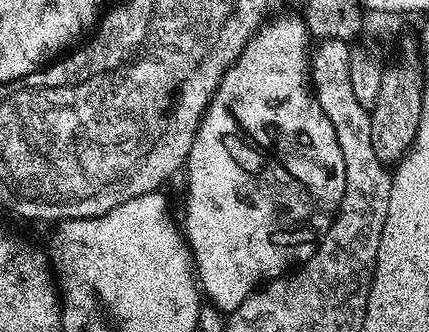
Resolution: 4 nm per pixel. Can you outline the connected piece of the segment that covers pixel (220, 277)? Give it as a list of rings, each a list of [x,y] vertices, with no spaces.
[[[274,16],[269,19],[265,24],[258,27],[257,34],[253,34],[248,40],[248,44],[244,48],[244,52],[240,52],[240,56],[234,65],[228,68],[228,72],[222,78],[222,83],[218,86],[218,90],[214,93],[214,99],[208,104],[206,114],[202,118],[200,128],[196,132],[196,140],[192,144],[190,154],[186,158],[186,165],[184,167],[184,175],[186,174],[186,226],[184,225],[184,238],[188,243],[189,250],[192,255],[196,277],[201,290],[204,295],[205,301],[210,302],[218,310],[229,312],[240,308],[240,304],[244,304],[244,300],[250,294],[253,294],[259,286],[270,282],[274,278],[280,278],[283,274],[287,273],[291,268],[297,267],[299,264],[304,264],[314,254],[314,251],[319,242],[328,232],[328,228],[334,223],[334,216],[338,212],[338,205],[344,196],[344,152],[340,152],[340,143],[336,141],[336,128],[332,128],[332,120],[328,120],[328,116],[324,116],[324,108],[320,108],[320,104],[316,100],[312,89],[310,80],[310,59],[311,55],[308,53],[308,46],[306,50],[306,42],[308,43],[308,35],[306,32],[305,21],[301,17],[298,18],[278,18]]]

